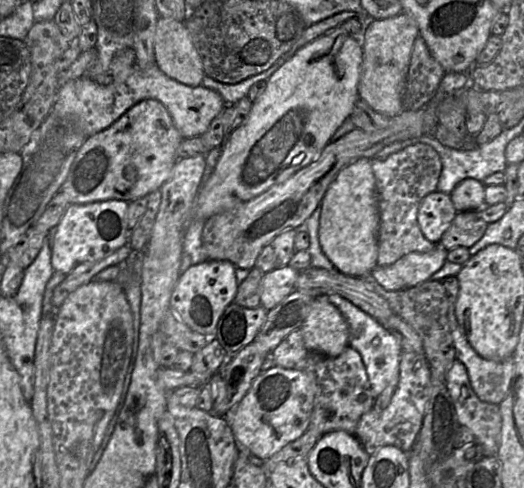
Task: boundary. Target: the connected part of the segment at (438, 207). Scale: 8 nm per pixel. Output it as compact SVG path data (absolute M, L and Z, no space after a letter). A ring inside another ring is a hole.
M438 190L429 193L418 208L418 224L423 235L430 242L438 244L456 213L449 194Z

